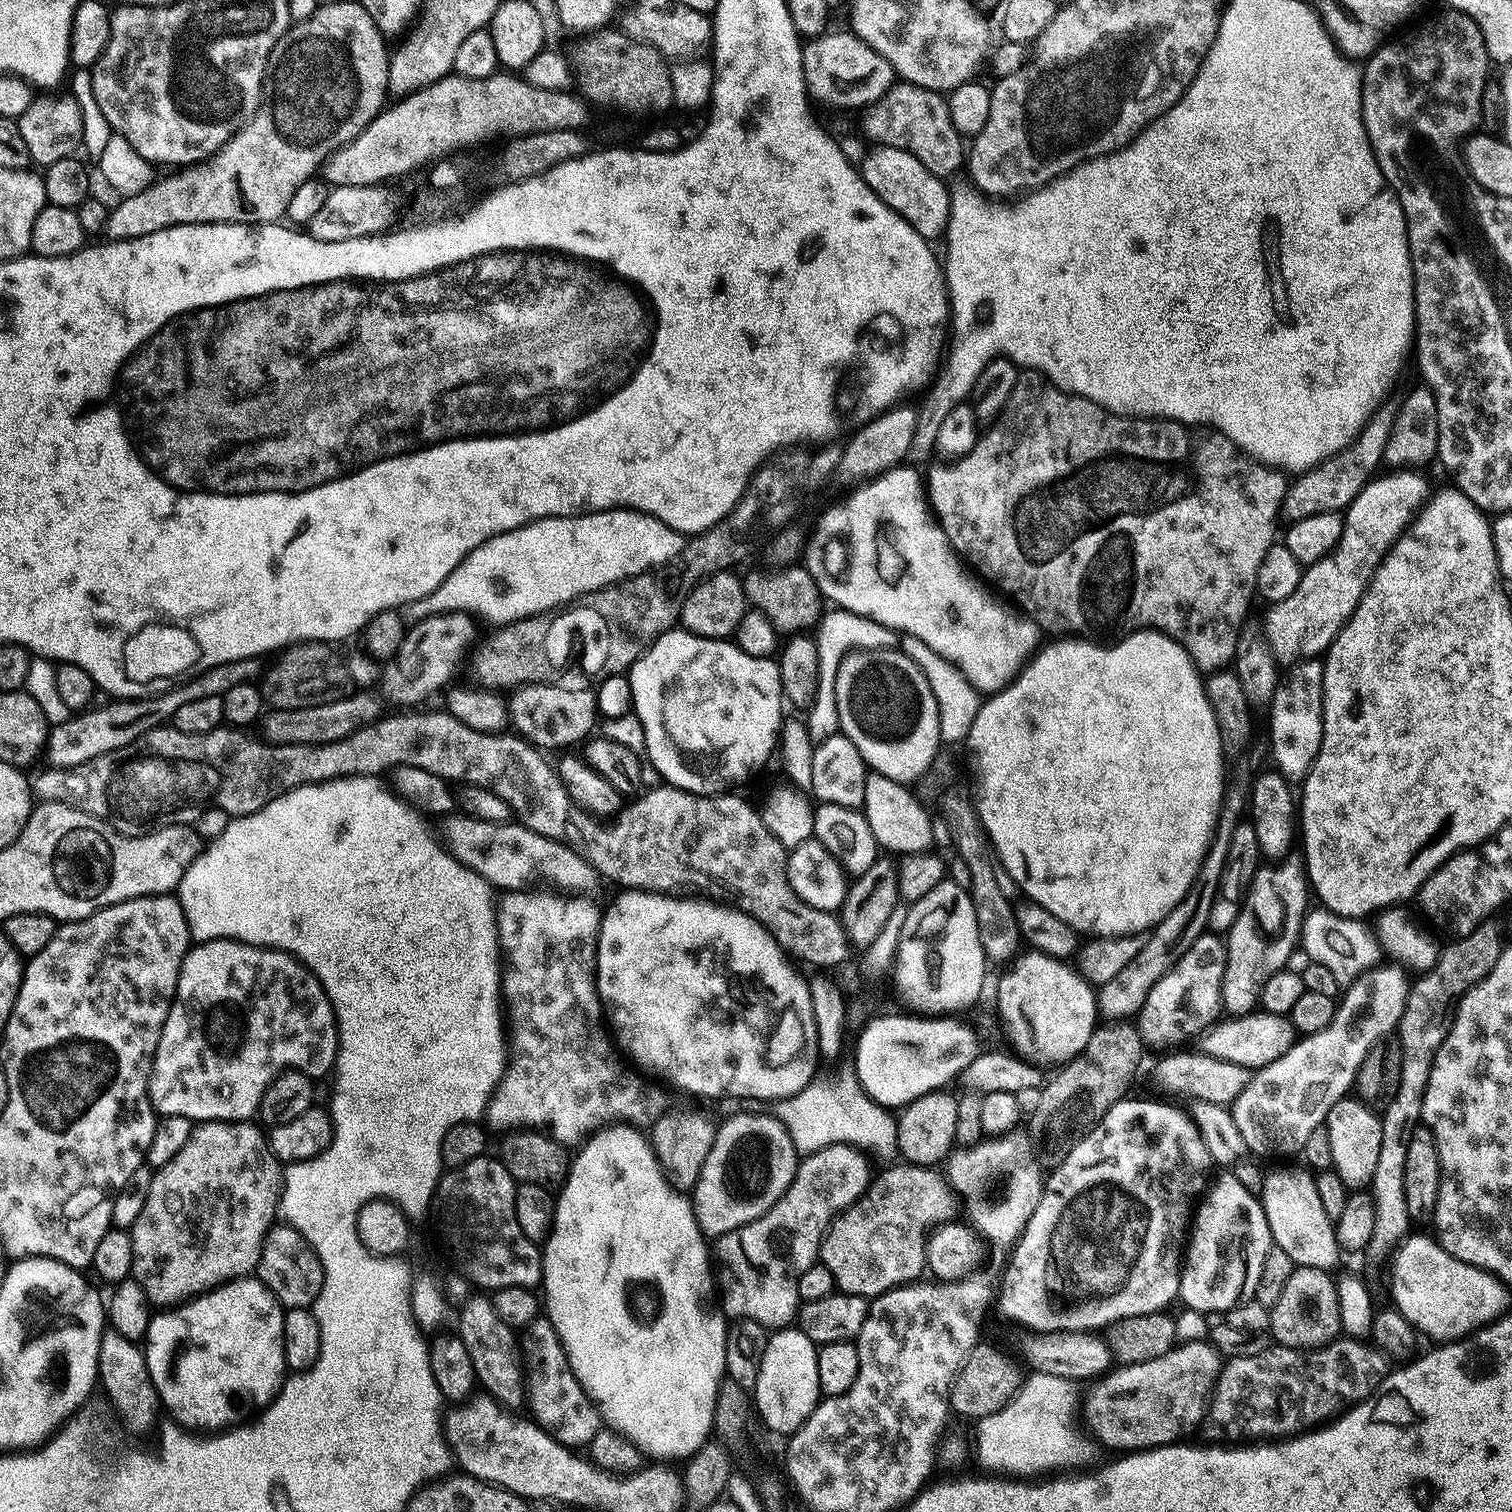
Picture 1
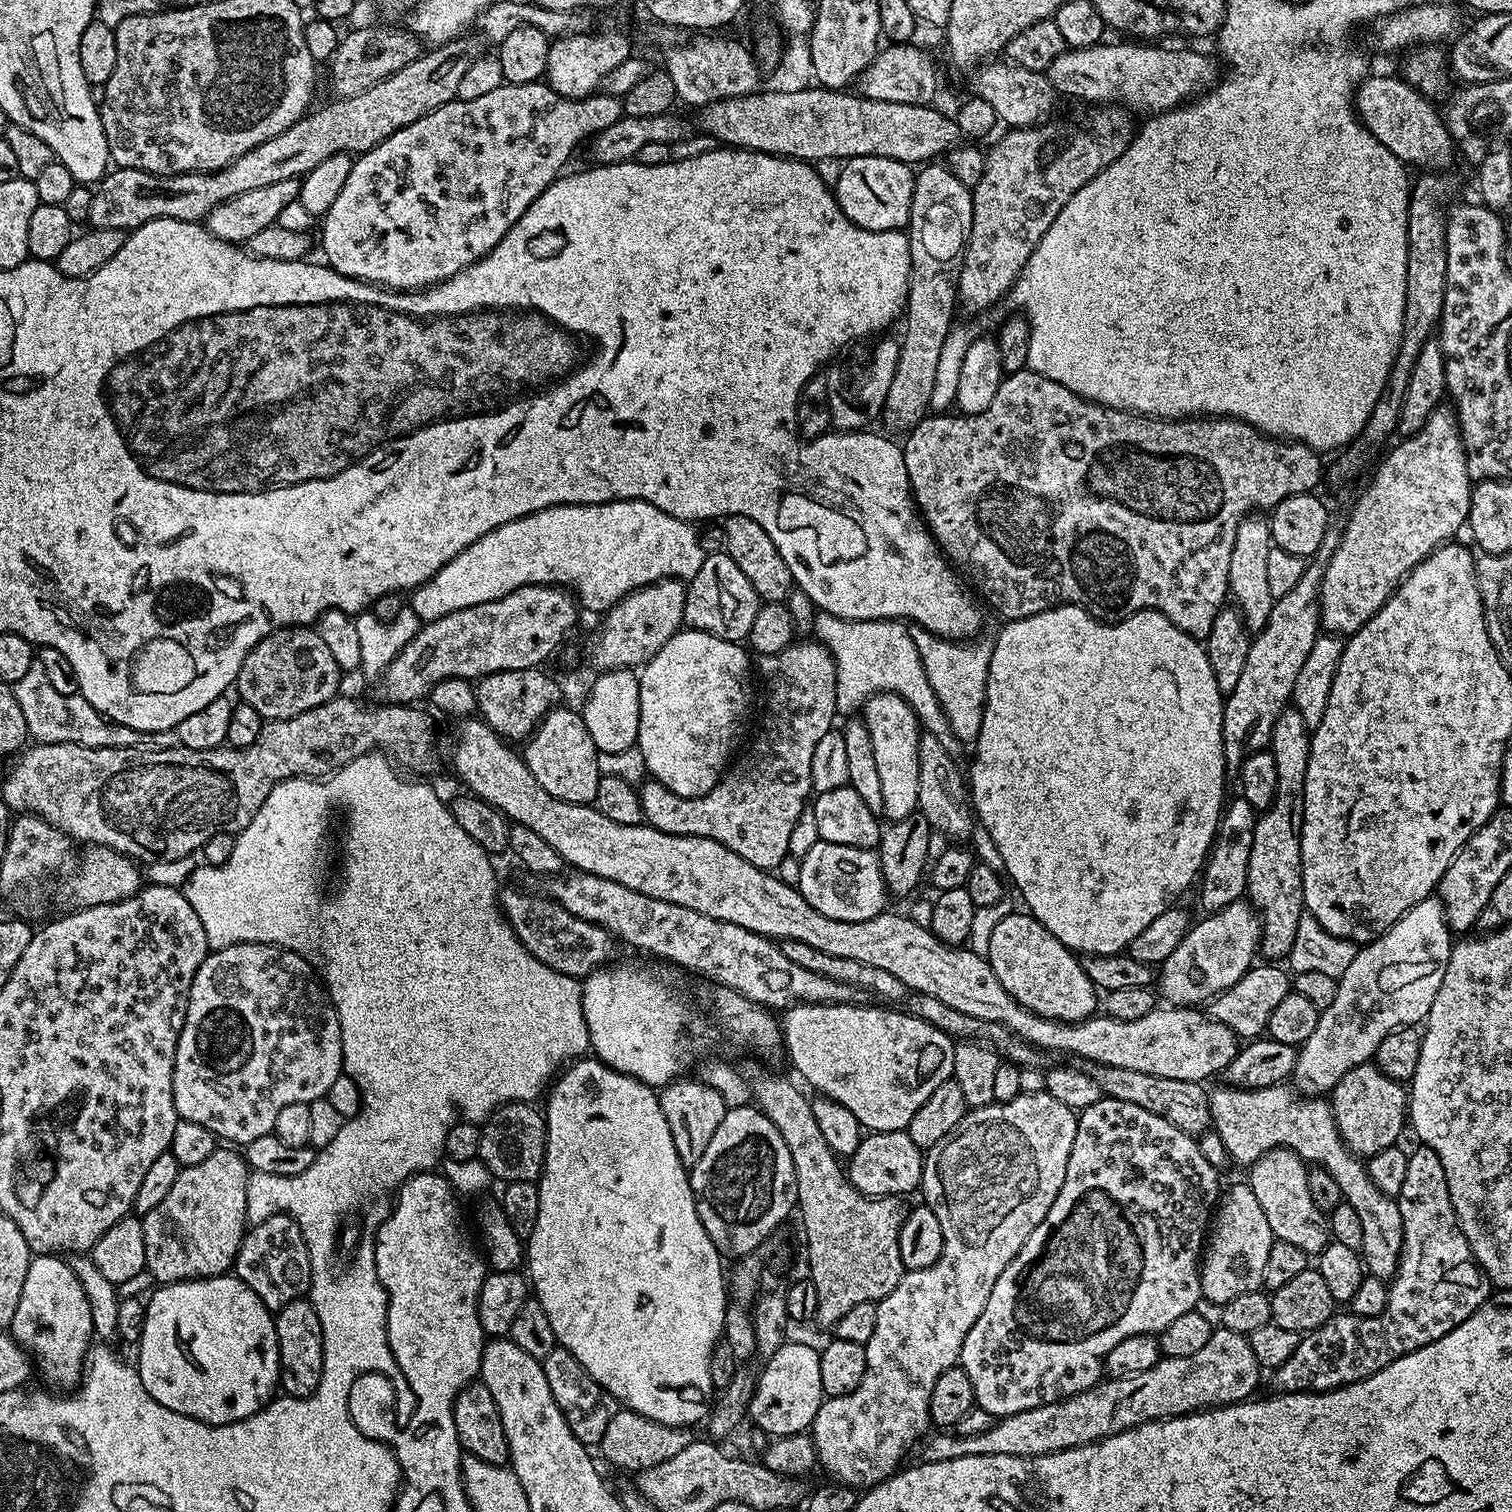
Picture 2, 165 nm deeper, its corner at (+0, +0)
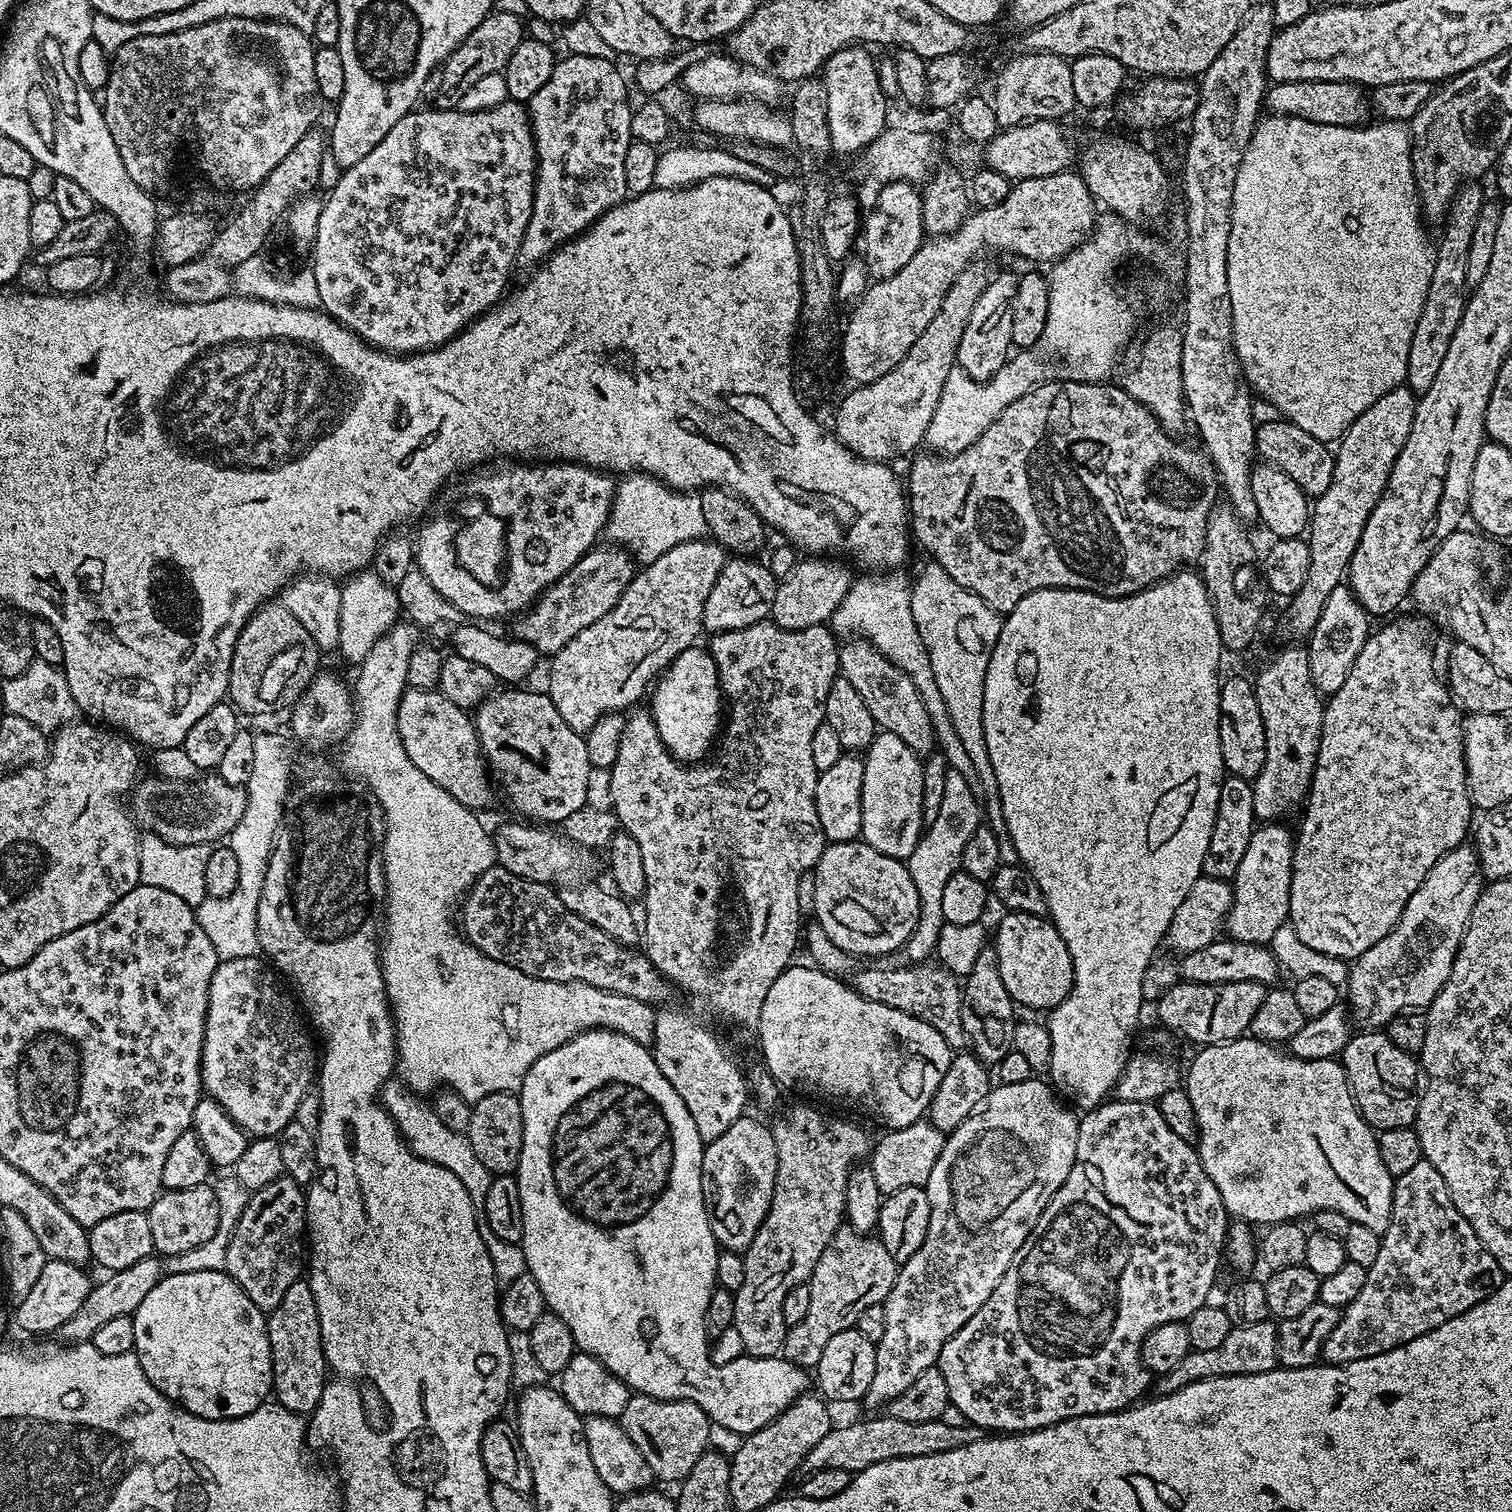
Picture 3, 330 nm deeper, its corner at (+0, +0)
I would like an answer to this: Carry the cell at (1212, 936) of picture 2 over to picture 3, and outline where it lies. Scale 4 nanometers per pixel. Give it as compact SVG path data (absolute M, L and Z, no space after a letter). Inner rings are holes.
M1280 822L1261 823L1250 838L1250 846L1246 846L1246 854L1231 881L1232 909L1228 911L1226 932L1233 940L1268 946L1278 926L1289 923L1294 832L1284 826Z

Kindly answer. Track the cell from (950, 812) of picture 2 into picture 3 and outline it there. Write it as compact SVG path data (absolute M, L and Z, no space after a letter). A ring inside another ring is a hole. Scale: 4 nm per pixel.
M848 638L839 645L839 675L858 690L862 702L866 702L870 714L874 714L877 729L890 732L902 738L906 746L915 750L917 756L928 758L937 751L936 731L930 722L930 714L926 714L926 706L910 678L890 658L886 658L868 640Z

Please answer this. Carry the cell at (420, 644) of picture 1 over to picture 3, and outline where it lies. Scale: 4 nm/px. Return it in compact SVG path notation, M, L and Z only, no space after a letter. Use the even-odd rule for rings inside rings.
M593 547L577 564L570 566L562 578L555 580L531 606L511 621L510 632L515 639L534 646L537 653L555 654L570 642L570 638L582 634L586 626L594 626L602 614L614 610L634 575L634 560L623 547L600 547Z

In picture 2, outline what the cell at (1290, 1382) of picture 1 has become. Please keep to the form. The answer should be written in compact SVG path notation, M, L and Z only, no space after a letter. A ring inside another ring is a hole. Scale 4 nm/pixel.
M1416 1146L1408 1152L1406 1178L1398 1197L1402 1214L1402 1250L1400 1267L1388 1284L1388 1301L1377 1316L1358 1316L1347 1314L1332 1315L1322 1326L1300 1336L1297 1349L1290 1358L1274 1370L1277 1389L1280 1392L1333 1392L1344 1384L1353 1384L1370 1378L1378 1370L1390 1366L1398 1358L1438 1342L1454 1326L1462 1326L1470 1314L1474 1314L1490 1295L1490 1281L1486 1273L1480 1271L1480 1265L1472 1257L1470 1246L1456 1223L1456 1211L1450 1202L1450 1190L1446 1182L1446 1170L1432 1148Z

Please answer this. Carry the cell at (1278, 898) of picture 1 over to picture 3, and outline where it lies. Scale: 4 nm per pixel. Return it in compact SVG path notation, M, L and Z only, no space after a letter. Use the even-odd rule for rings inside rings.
M1307 647L1282 649L1254 676L1254 691L1266 726L1266 766L1251 781L1254 814L1260 822L1280 822L1305 803L1322 738L1325 701L1310 678Z

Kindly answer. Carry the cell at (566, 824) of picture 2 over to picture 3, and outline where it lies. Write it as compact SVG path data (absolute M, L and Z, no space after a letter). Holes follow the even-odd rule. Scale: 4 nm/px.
M405 690L398 702L398 734L402 746L406 746L406 754L410 754L410 762L430 782L438 782L446 794L458 798L462 806L481 810L491 802L493 781L480 750L473 717L465 709L454 706L450 698L438 690Z

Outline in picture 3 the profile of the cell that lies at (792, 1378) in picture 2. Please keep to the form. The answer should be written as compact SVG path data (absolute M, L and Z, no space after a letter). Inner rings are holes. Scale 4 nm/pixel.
M701 1342L700 1364L708 1364L708 1372L700 1378L700 1388L692 1388L689 1401L702 1406L709 1421L717 1429L725 1428L728 1432L737 1432L737 1437L740 1438L774 1422L778 1414L786 1411L810 1388L810 1376L805 1369L775 1356L759 1360L756 1356L745 1354L734 1362L716 1364L712 1361L709 1342Z

